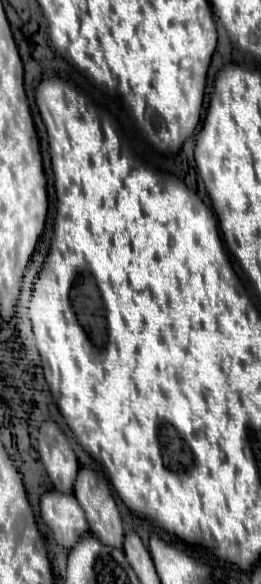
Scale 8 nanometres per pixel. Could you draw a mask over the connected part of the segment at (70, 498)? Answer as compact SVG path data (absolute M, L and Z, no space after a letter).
M55 490L41 496L41 518L53 532L53 538L65 550L71 550L75 542L87 532L87 520L73 494L59 494Z

